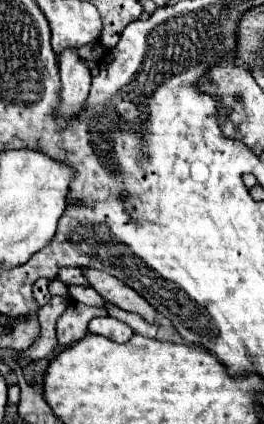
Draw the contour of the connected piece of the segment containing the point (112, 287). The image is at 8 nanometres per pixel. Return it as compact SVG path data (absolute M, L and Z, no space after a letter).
M83 269L85 277L89 279L89 285L105 299L115 303L123 311L131 311L141 315L147 323L157 323L157 311L131 287L127 287L117 277L97 271L97 269Z

